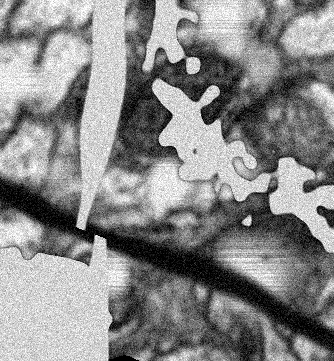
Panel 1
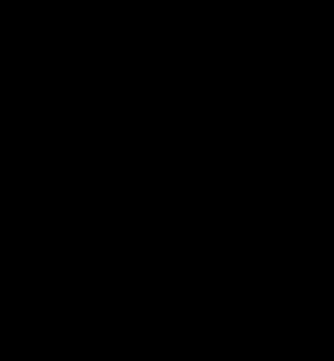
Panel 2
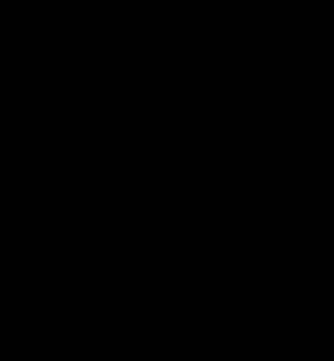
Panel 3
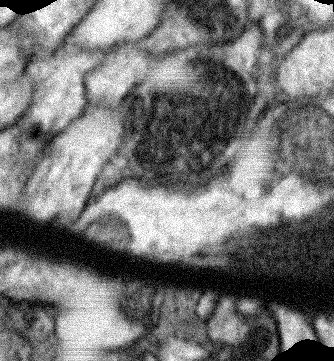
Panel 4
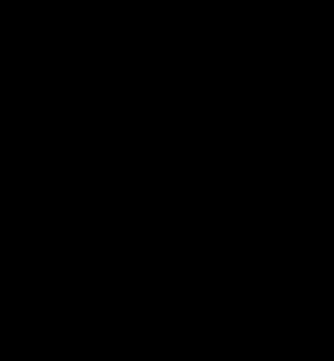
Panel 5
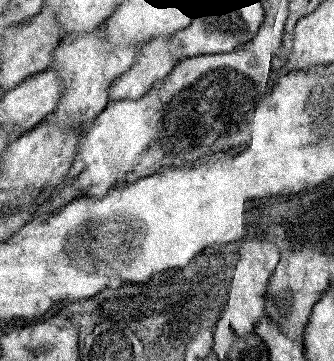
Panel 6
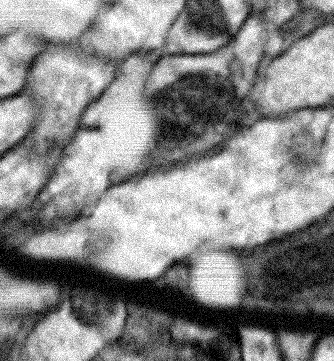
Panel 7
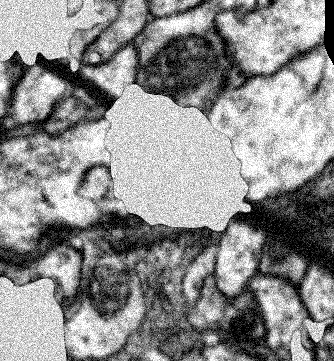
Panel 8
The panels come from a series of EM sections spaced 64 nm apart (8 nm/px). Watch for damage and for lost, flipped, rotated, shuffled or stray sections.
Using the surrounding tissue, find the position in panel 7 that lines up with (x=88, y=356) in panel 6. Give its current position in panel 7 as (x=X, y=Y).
(x=70, y=296)

